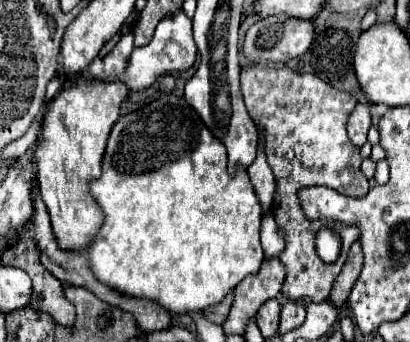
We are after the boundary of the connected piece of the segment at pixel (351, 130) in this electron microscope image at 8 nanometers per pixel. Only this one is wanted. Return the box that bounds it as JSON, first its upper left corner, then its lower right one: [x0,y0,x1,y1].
[348,104,370,148]

